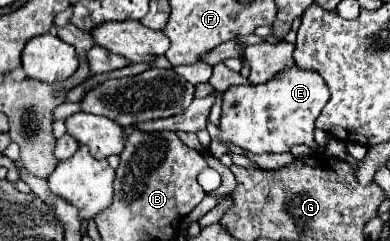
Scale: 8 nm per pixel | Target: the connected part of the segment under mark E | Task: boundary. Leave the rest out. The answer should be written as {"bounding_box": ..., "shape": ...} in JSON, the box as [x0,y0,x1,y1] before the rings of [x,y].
{"bounding_box":[211,65,329,159],"shape":[[[293,65],[281,71],[277,77],[263,85],[233,85],[223,95],[223,115],[219,119],[219,141],[211,141],[211,153],[221,159],[223,155],[233,155],[231,145],[241,147],[251,153],[287,153],[295,145],[309,145],[315,147],[313,131],[315,119],[319,117],[321,109],[329,101],[327,83],[317,75],[317,71],[303,71],[301,67]]]}

